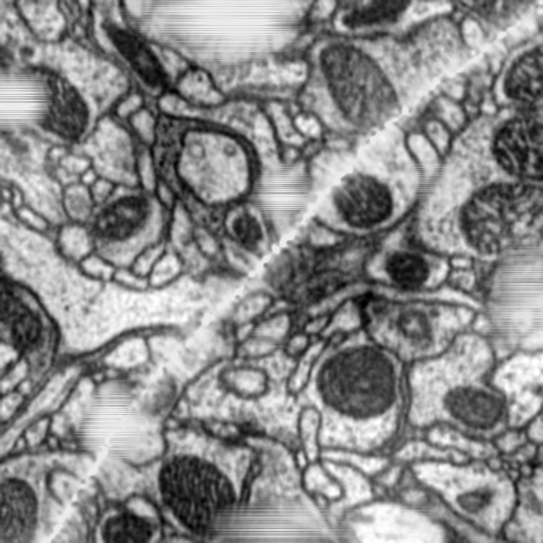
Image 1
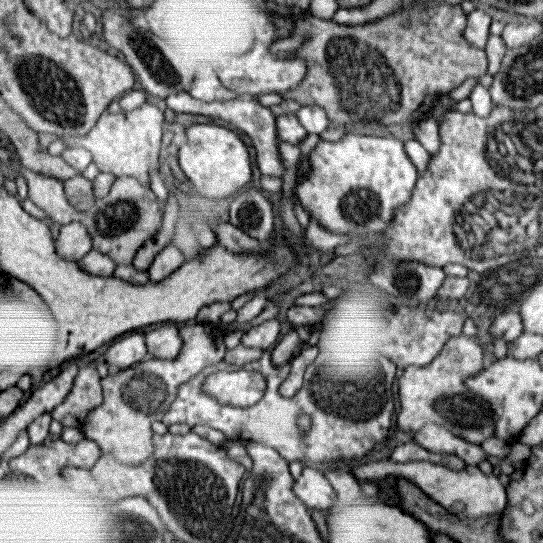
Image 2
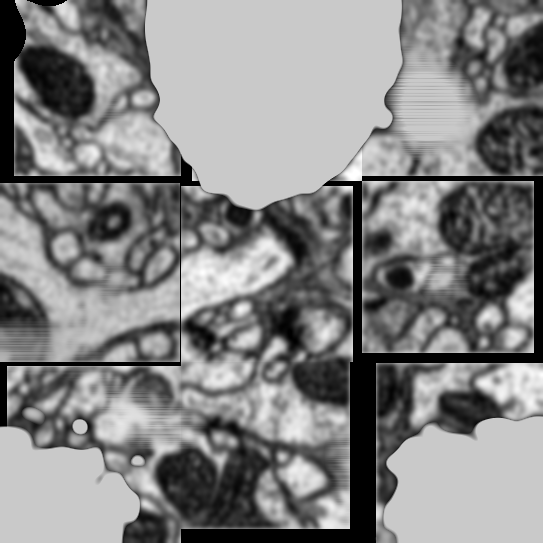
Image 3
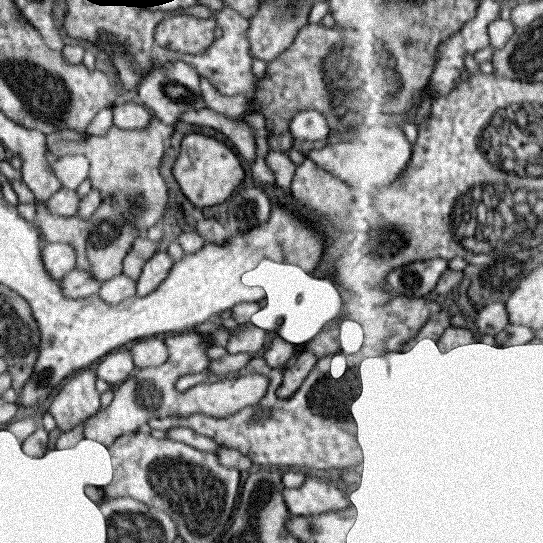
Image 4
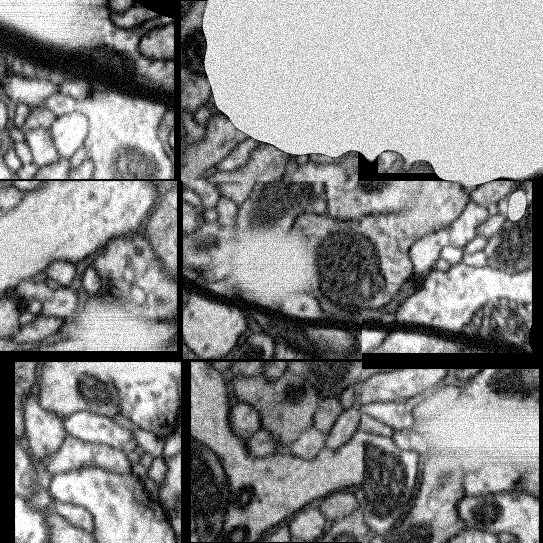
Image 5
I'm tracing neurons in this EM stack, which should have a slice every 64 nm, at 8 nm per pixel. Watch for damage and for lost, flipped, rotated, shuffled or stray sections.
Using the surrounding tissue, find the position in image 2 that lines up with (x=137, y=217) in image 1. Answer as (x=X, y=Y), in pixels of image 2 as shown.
(x=143, y=211)

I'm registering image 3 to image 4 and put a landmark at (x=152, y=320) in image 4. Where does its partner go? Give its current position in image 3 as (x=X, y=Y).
(x=151, y=313)

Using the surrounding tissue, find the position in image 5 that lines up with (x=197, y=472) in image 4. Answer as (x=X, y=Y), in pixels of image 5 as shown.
(x=378, y=459)

